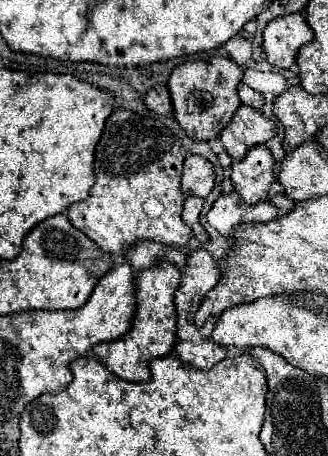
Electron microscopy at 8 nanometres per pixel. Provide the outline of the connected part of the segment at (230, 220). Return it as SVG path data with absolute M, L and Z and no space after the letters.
M239 193L221 195L211 211L207 213L207 223L217 229L223 237L233 241L235 227L251 221L273 221L277 219L279 209L271 205L271 201L261 201L257 205L245 205Z

